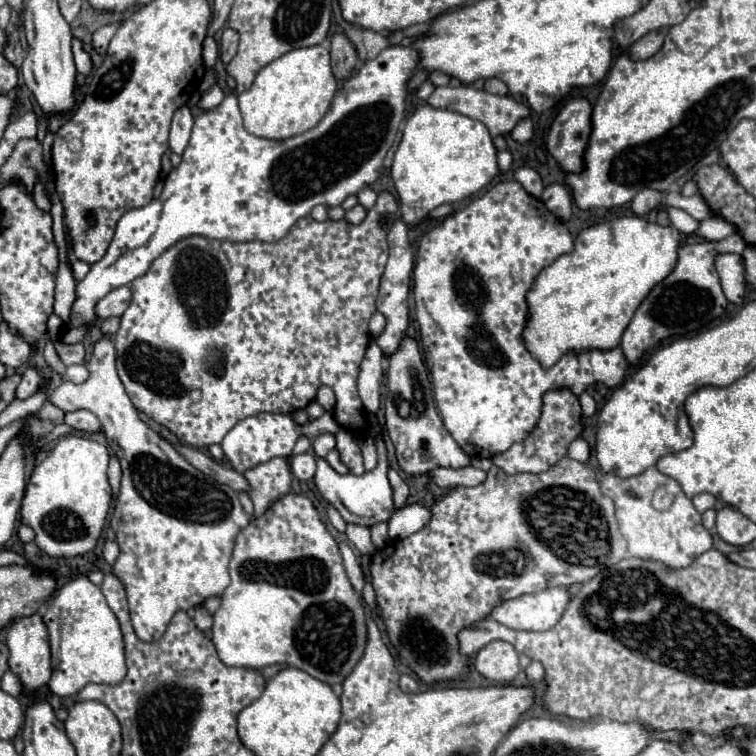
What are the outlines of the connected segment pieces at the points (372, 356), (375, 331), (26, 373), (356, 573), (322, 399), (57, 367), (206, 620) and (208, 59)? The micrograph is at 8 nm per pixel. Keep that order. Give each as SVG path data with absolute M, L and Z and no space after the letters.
M371 342L365 358L361 362L361 372L359 372L359 396L363 402L363 408L369 416L373 416L379 410L379 388L381 388L381 380L383 380L383 368L381 368L381 360L383 360L383 352L381 348Z
M375 312L375 314L371 316L371 322L369 322L369 332L371 332L371 336L379 336L379 334L383 332L383 328L385 328L385 316L383 316L381 312Z
M27 366L27 368L23 370L23 374L21 374L21 382L19 382L19 386L17 386L17 398L29 398L31 394L37 392L39 384L41 384L41 376L39 376L39 372L37 372L35 368Z
M339 542L339 550L343 554L343 564L345 564L345 570L347 570L347 576L353 584L353 588L361 594L363 590L363 584L365 584L365 578L363 578L363 572L361 572L361 566L357 562L357 556L355 552L351 550L351 546L347 542Z
M321 386L315 400L317 400L327 412L333 412L333 408L335 408L335 394L333 394L333 390L331 390L329 386Z
M47 340L47 344L45 344L45 352L43 352L43 354L45 354L47 364L49 364L61 378L65 378L65 364L59 360L59 356L57 356L57 352L55 352L51 340Z
M199 606L197 612L195 612L195 624L197 624L201 630L209 630L211 624L213 624L211 614L207 614L207 610L203 610L203 606Z
M207 36L203 40L203 60L205 60L205 66L213 66L219 58L219 46L217 46L217 40L213 36Z

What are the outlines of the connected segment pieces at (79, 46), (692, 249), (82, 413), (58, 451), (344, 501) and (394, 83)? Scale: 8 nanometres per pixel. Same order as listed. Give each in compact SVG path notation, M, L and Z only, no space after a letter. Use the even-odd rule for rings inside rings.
M73 38L73 56L75 56L75 66L77 66L77 72L87 76L93 68L93 60L91 60L91 54L85 52L83 48L83 42L79 38Z
M733 234L721 242L707 242L707 244L693 244L681 246L677 250L677 266L673 272L661 280L641 302L637 312L633 314L623 338L621 348L631 366L639 364L641 356L655 348L661 340L671 336L697 336L699 332L707 330L709 324L719 318L727 308L727 298L721 290L719 276L715 272L713 256L719 252L737 252L745 250L745 242L739 234Z
M75 410L75 412L67 412L65 414L65 424L69 424L75 430L81 430L85 434L99 434L101 432L101 424L99 418L89 412L89 410Z
M65 436L57 442L53 452L35 466L35 472L29 478L23 502L21 502L21 524L31 526L35 532L35 544L49 556L79 556L97 546L97 540L103 532L105 518L111 508L111 488L107 482L107 464L109 450L93 438L83 436Z
M377 436L375 444L377 444L377 452L379 452L379 464L375 470L365 472L363 476L355 476L351 472L341 476L323 458L317 458L317 472L315 472L317 490L329 504L333 504L339 510L339 514L345 518L345 522L361 524L361 526L373 526L377 522L387 522L395 512L393 488L391 488L389 478L387 478L389 466L387 466L387 452L385 452L383 436ZM365 518L369 518L373 524L365 524Z
M385 48L337 90L325 118L313 130L287 140L265 140L249 134L237 110L235 94L227 94L215 110L197 116L183 162L165 178L159 200L123 214L105 256L77 282L71 328L63 332L61 340L67 344L81 342L95 324L95 302L113 288L143 276L151 262L177 240L199 234L231 242L277 242L313 206L339 206L349 194L373 184L405 118L405 84L415 66L417 52L413 48Z

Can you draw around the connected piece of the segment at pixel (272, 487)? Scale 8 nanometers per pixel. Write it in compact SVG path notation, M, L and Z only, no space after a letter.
M271 458L255 468L243 472L249 482L249 496L255 504L255 516L261 516L265 508L291 490L291 466L289 458Z

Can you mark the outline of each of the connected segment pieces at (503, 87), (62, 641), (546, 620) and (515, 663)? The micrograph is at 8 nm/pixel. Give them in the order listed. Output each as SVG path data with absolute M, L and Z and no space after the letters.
M489 78L489 80L485 80L485 90L491 92L491 94L501 94L501 96L505 96L505 94L507 94L507 84L501 82L499 78Z
M79 576L57 590L49 602L43 622L49 630L51 666L53 676L49 690L61 698L75 696L85 684L119 684L127 674L123 634L117 616L109 608L101 588L89 582L87 576Z
M547 588L515 600L503 600L491 614L499 624L513 630L549 630L561 618L567 602L569 592L565 588Z
M495 640L483 646L475 654L473 666L481 676L485 676L487 680L497 680L497 682L511 682L521 670L515 648L501 640Z

